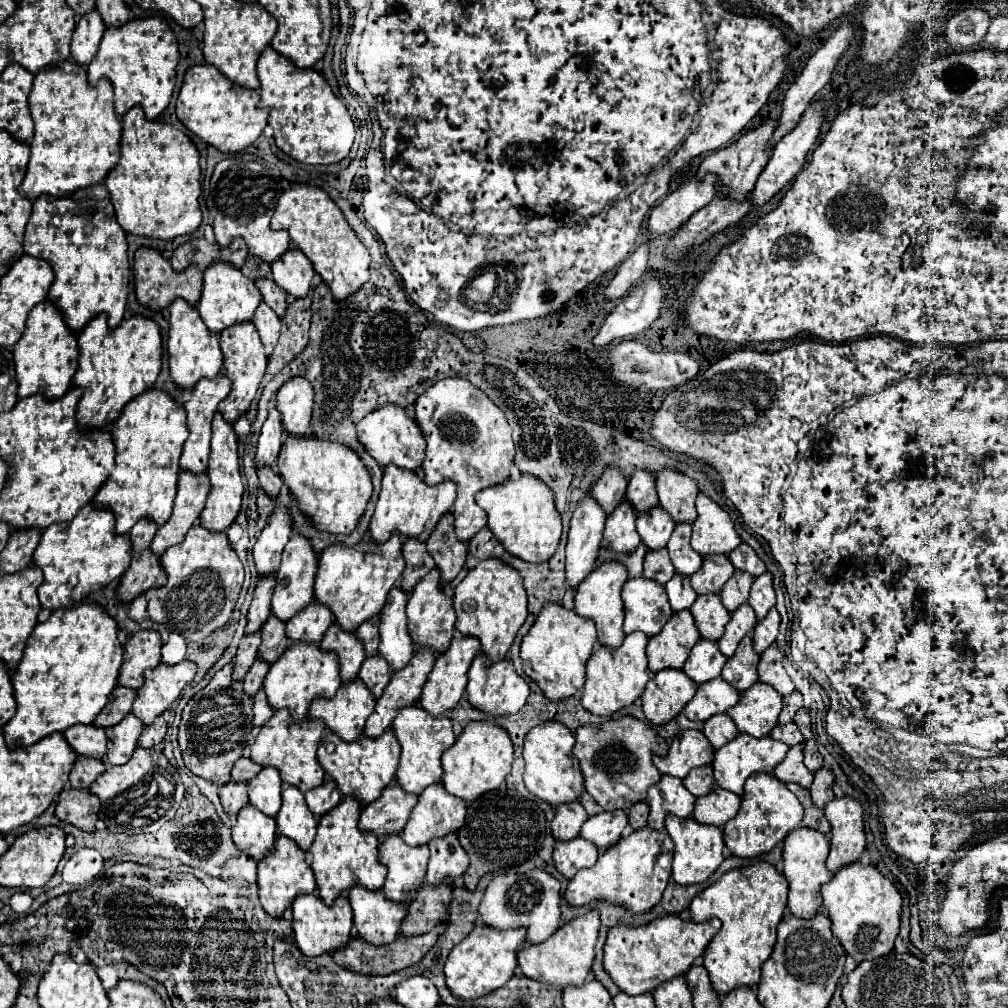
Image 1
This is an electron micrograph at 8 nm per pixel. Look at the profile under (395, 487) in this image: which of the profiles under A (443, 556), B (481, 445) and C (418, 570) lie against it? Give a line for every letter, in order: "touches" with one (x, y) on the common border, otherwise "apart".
A: touches (436, 524)
B: touches (442, 482)
C: touches (414, 538)

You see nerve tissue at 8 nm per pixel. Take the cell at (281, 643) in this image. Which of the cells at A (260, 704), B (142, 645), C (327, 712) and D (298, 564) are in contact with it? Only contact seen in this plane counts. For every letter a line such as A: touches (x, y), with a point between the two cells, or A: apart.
A: apart
B: apart
C: apart
D: touches (278, 618)

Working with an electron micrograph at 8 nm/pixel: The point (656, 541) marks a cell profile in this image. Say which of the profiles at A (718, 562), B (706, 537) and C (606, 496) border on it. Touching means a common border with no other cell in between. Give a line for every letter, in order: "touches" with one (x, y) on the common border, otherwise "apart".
A: apart
B: apart
C: apart

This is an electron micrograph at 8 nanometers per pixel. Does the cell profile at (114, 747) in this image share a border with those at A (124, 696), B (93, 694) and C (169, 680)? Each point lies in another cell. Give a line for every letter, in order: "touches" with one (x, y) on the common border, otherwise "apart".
A: touches (119, 721)
B: apart
C: touches (137, 718)

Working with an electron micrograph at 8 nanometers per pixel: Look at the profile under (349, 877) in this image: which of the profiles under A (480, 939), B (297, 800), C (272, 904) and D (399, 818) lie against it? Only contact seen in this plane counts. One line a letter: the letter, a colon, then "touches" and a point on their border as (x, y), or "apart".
A: apart
B: touches (314, 836)
C: touches (311, 869)
D: touches (365, 832)

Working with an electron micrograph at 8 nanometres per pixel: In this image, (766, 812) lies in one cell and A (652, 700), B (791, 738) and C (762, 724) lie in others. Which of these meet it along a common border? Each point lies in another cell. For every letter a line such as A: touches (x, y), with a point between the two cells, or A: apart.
A: apart
B: apart
C: apart

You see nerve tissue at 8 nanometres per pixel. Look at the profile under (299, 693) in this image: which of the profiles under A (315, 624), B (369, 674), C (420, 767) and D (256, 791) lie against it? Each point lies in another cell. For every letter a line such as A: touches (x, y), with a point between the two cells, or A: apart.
A: touches (304, 641)
B: apart
C: apart
D: apart

